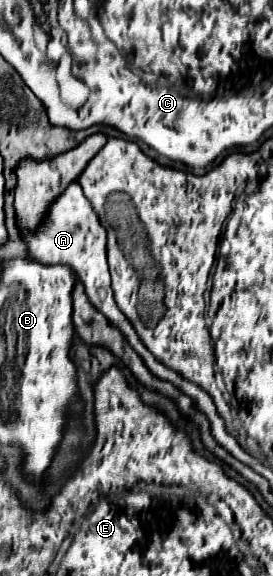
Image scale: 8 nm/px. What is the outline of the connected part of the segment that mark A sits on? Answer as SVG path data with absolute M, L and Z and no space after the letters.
M79 183L69 185L65 193L57 197L57 201L53 201L45 221L39 225L39 229L33 235L25 233L23 229L19 231L21 231L21 237L25 237L25 243L29 245L29 255L35 261L45 263L45 265L57 265L57 263L69 265L75 273L79 273L79 279L85 285L89 301L101 313L105 313L109 321L121 327L121 311L117 309L117 303L113 301L111 277L109 277L109 265L107 265L107 249L105 249L107 231L99 223L99 217L93 211L87 197L83 195L83 189L79 187Z

